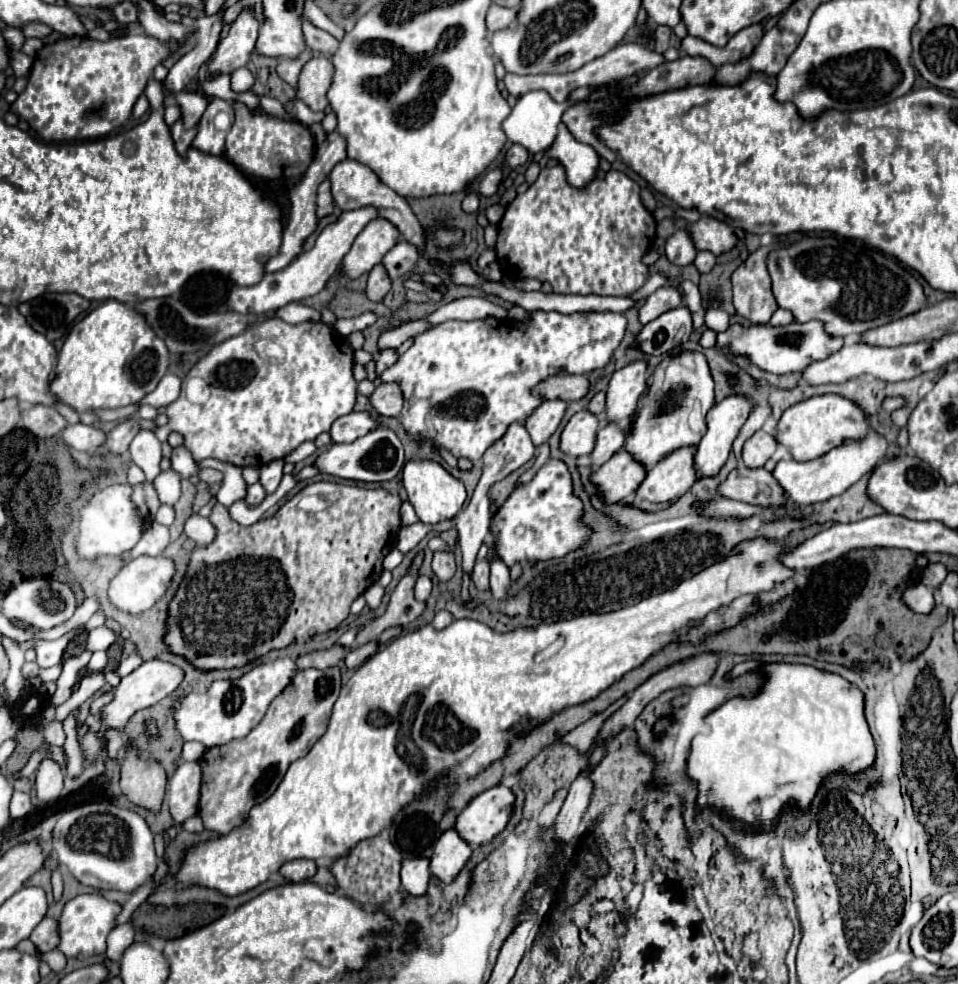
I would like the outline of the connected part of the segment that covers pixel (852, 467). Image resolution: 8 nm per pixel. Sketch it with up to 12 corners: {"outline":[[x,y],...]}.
{"outline":[[878,432],[798,462],[781,446],[772,476],[808,506],[846,492],[886,454]]}

